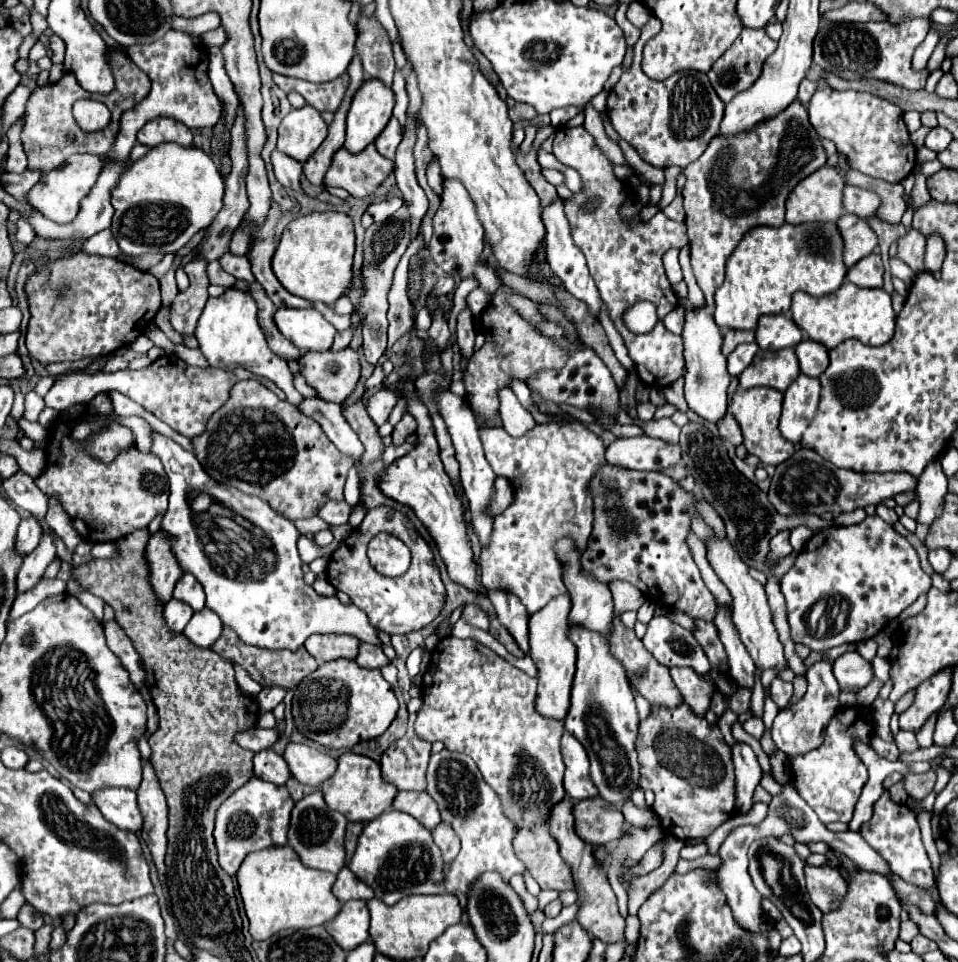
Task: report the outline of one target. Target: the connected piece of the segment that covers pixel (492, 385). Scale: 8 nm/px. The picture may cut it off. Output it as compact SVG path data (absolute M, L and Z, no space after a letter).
M495 295L491 305L481 315L481 331L485 335L485 345L473 353L469 359L467 371L465 371L465 387L467 387L467 403L473 409L473 413L485 415L489 419L497 413L499 401L497 391L501 387L509 387L511 377L527 379L531 373L547 367L563 367L565 365L565 353L559 351L547 337L533 331L533 327L521 319L507 303L505 295Z

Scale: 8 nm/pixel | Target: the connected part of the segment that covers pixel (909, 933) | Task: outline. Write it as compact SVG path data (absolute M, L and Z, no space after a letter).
M909 919L909 921L903 921L903 923L901 923L901 935L899 935L899 939L903 939L905 943L909 943L917 933L919 933L919 931L917 931L917 925Z

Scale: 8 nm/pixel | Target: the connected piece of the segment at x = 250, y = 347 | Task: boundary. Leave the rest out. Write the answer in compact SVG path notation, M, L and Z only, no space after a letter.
M225 289L219 297L209 297L207 305L203 309L203 315L197 321L195 337L199 341L199 349L209 361L211 367L233 371L235 367L245 367L247 371L265 377L273 383L277 383L279 389L285 391L289 403L297 405L301 403L299 391L293 387L293 377L289 373L287 361L277 357L273 351L269 351L267 341L263 337L263 331L257 323L257 303L249 293L237 291L237 289Z

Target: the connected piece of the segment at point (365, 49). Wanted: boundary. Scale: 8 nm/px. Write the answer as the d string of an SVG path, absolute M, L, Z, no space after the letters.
M359 17L359 37L357 37L357 53L363 61L363 69L367 79L379 79L387 83L393 81L395 61L389 37L385 29L375 21L375 17L365 19Z

